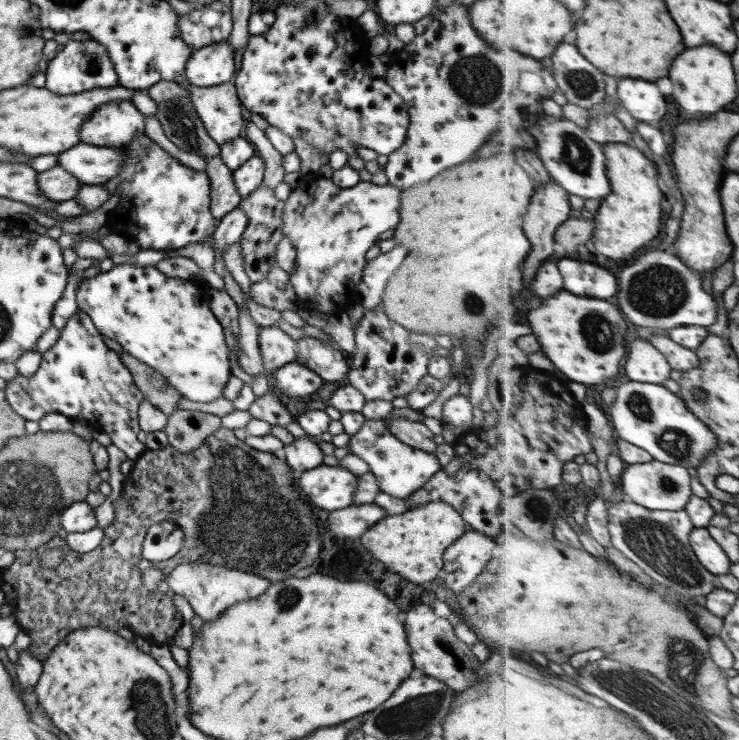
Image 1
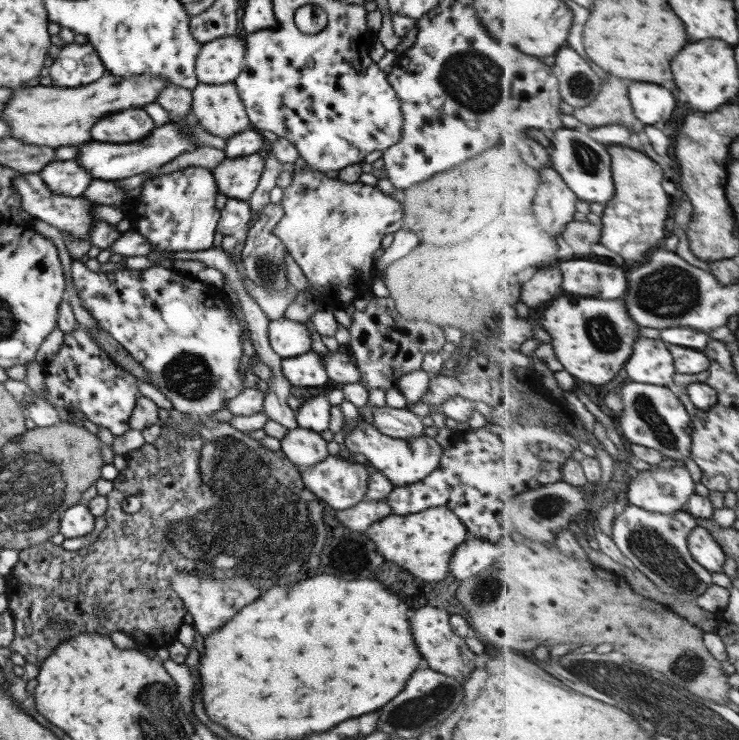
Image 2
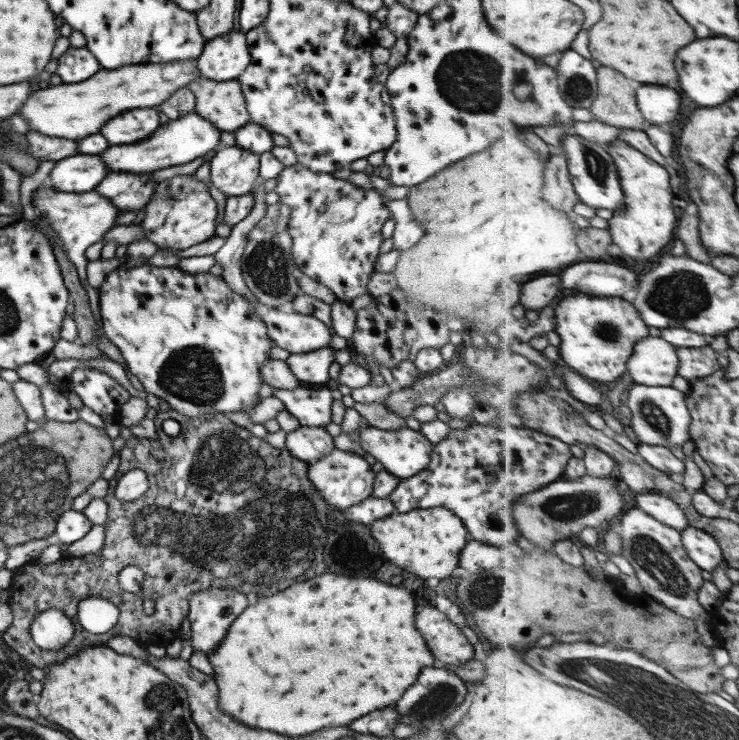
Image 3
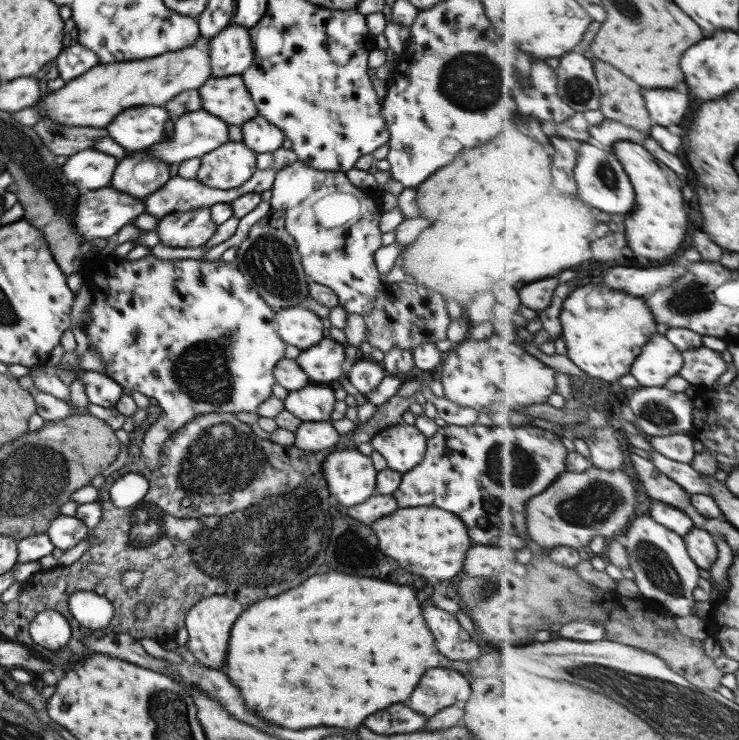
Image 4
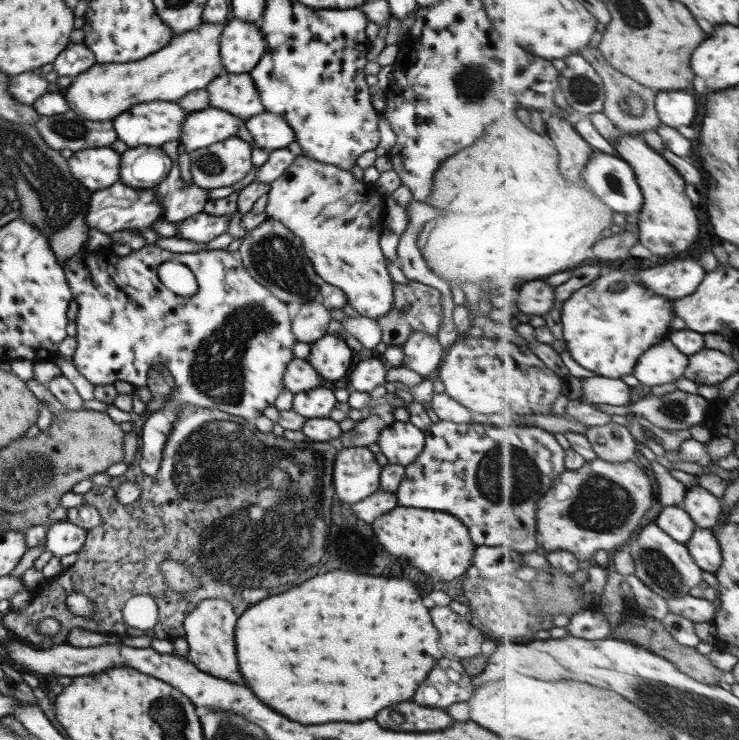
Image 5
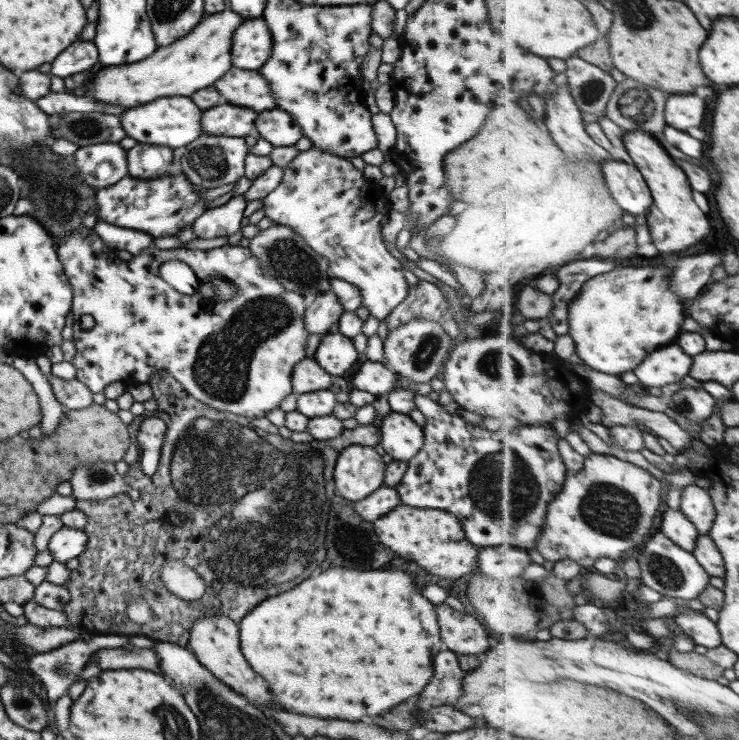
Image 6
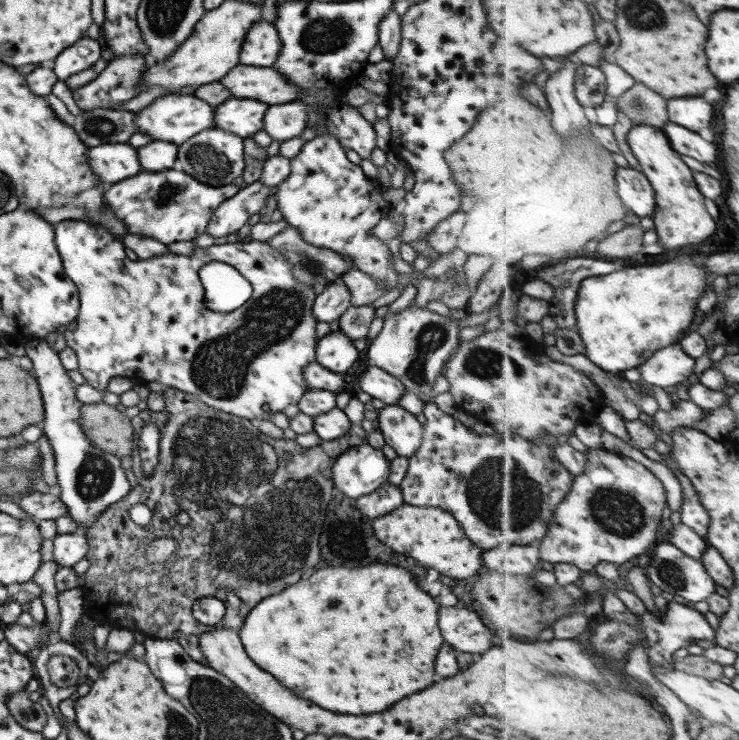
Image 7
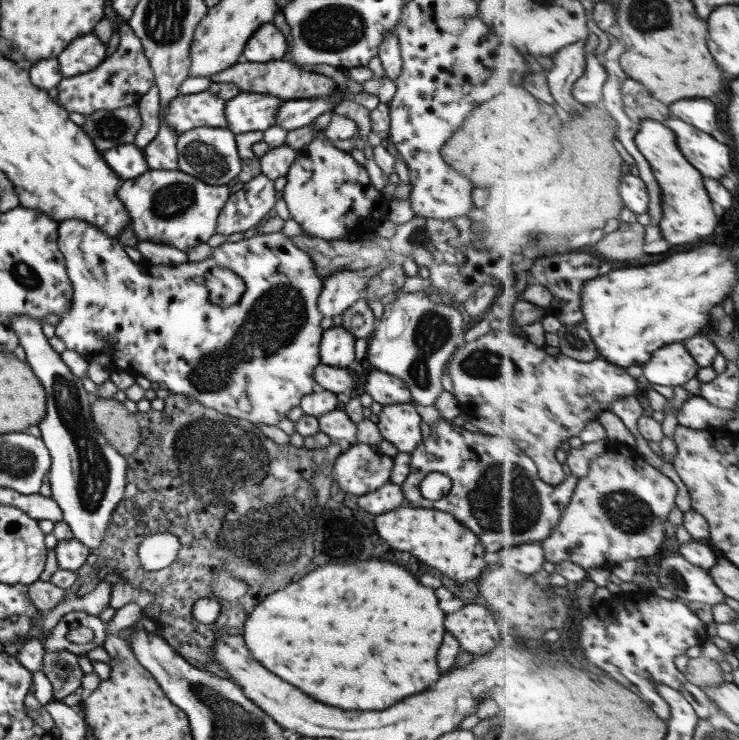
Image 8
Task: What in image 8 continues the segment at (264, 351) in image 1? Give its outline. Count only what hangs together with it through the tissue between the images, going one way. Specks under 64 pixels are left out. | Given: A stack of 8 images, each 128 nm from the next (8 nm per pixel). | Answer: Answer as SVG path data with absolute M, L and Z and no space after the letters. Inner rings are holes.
M373 268L339 270L322 281L321 292L316 303L323 318L337 316L350 308L357 300L363 300L365 285L375 275Z

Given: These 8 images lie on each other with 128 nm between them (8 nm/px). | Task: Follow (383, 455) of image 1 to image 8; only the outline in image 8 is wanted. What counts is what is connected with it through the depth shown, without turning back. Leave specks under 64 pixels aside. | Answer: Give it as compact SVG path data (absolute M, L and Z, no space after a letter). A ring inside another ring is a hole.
M405 402L401 404L384 405L377 415L376 426L382 440L391 443L398 452L410 453L417 447L422 440L421 432L419 431L419 424L421 419L415 406L412 402Z

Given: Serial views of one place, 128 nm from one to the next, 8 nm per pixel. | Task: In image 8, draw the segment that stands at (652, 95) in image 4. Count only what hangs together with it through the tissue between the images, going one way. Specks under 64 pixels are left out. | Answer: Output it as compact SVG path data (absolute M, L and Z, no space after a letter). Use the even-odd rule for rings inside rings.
M695 98L695 100L679 100L671 104L671 112L679 116L681 120L705 130L713 132L719 128L719 116L717 116L717 106L707 100L707 98Z

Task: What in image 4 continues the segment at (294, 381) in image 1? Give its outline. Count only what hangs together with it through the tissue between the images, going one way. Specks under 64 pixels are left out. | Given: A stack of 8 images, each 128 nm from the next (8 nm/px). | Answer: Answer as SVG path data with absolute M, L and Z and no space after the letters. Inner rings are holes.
M333 336L323 337L315 346L302 349L295 362L310 382L324 384L344 376L341 369L343 358L343 344L338 336Z

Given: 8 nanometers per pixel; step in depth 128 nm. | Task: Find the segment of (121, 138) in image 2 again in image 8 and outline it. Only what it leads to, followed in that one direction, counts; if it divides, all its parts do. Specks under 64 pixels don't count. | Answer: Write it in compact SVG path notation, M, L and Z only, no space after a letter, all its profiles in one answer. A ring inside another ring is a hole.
M207 90L177 95L163 107L163 122L177 135L197 126L226 128L225 100Z

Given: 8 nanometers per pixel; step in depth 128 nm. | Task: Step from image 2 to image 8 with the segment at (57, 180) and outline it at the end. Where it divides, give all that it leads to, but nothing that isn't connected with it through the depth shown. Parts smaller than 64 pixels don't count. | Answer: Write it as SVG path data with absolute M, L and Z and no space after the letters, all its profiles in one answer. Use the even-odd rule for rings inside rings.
M133 143L115 146L111 150L103 150L101 158L105 158L105 164L111 168L121 182L136 178L149 170L143 158L142 149Z

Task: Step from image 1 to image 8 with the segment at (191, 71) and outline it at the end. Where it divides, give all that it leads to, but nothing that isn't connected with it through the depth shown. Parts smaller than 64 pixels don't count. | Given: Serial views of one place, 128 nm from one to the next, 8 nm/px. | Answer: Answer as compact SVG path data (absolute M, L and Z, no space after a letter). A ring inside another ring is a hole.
M263 23L253 31L242 50L241 60L269 62L279 60L286 53L285 36L273 25Z

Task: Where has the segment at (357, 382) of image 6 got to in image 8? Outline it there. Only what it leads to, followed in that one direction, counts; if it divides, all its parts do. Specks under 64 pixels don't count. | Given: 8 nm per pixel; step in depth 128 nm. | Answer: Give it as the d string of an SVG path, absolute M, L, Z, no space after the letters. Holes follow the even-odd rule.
M373 369L365 378L363 390L380 405L411 402L406 384L397 376Z

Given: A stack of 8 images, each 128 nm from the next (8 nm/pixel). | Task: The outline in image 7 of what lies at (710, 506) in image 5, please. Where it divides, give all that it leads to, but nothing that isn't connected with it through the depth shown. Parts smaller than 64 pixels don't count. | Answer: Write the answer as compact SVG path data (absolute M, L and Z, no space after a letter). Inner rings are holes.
M667 467L677 478L681 488L682 506L680 507L681 522L693 528L697 534L706 536L710 527L709 511L701 503L699 493L691 479L681 470Z

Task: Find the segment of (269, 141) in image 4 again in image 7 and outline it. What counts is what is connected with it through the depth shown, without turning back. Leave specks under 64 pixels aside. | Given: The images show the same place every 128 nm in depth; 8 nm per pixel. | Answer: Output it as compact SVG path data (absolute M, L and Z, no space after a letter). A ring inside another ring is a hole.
M295 100L268 105L263 114L262 129L279 143L295 138L307 124L307 109L309 106Z

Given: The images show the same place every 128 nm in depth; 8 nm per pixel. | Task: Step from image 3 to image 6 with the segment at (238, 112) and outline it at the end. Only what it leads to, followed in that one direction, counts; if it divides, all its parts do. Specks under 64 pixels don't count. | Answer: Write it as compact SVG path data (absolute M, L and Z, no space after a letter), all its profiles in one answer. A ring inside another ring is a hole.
M232 66L213 84L224 102L261 112L275 107L269 84L258 70L243 70Z

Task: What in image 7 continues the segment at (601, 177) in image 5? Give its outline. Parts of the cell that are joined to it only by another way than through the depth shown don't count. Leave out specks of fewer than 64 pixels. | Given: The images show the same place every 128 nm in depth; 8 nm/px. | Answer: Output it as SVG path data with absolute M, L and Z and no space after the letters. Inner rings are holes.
M619 167L616 172L618 191L625 207L639 217L652 217L656 212L656 191L648 177L630 167Z

